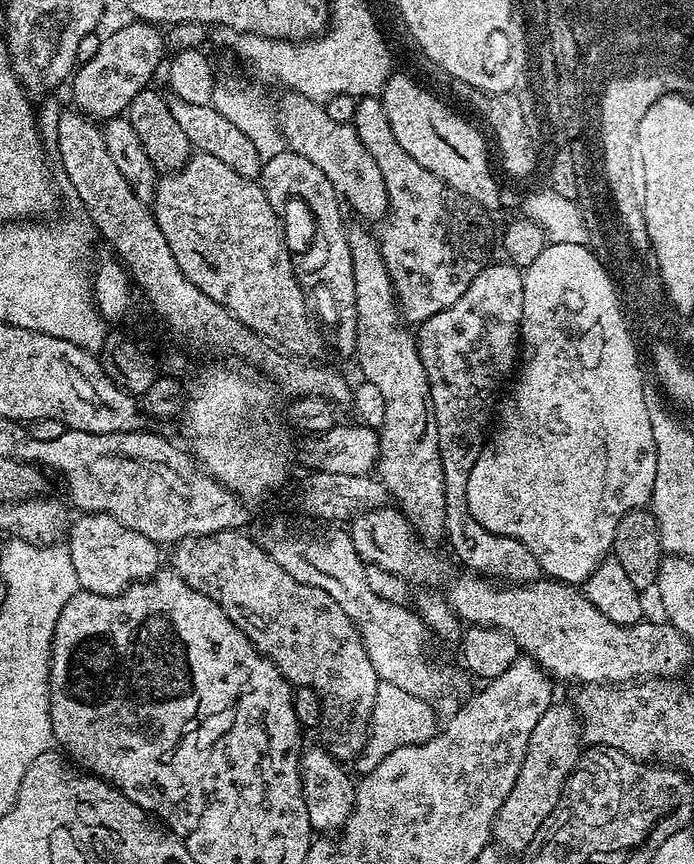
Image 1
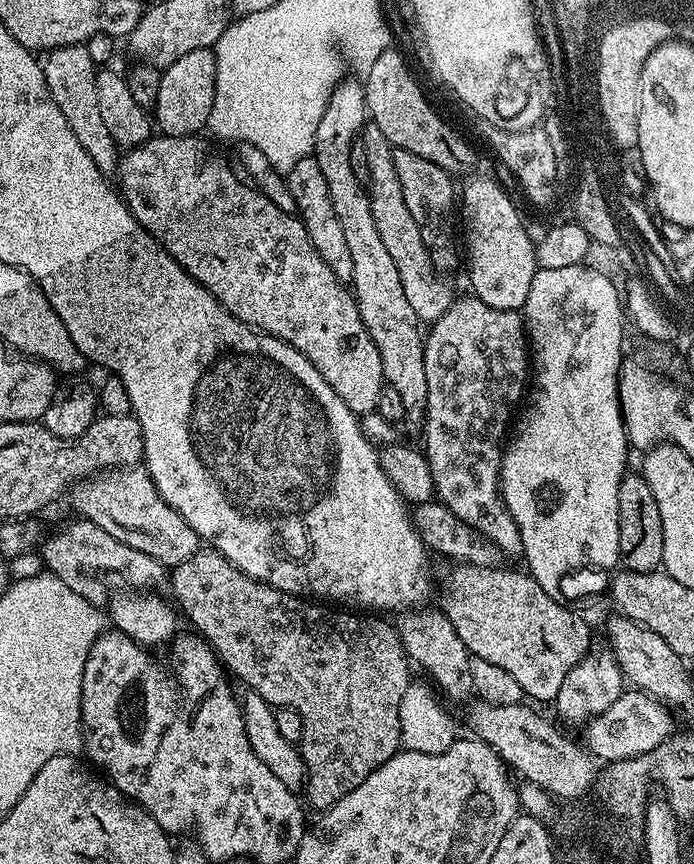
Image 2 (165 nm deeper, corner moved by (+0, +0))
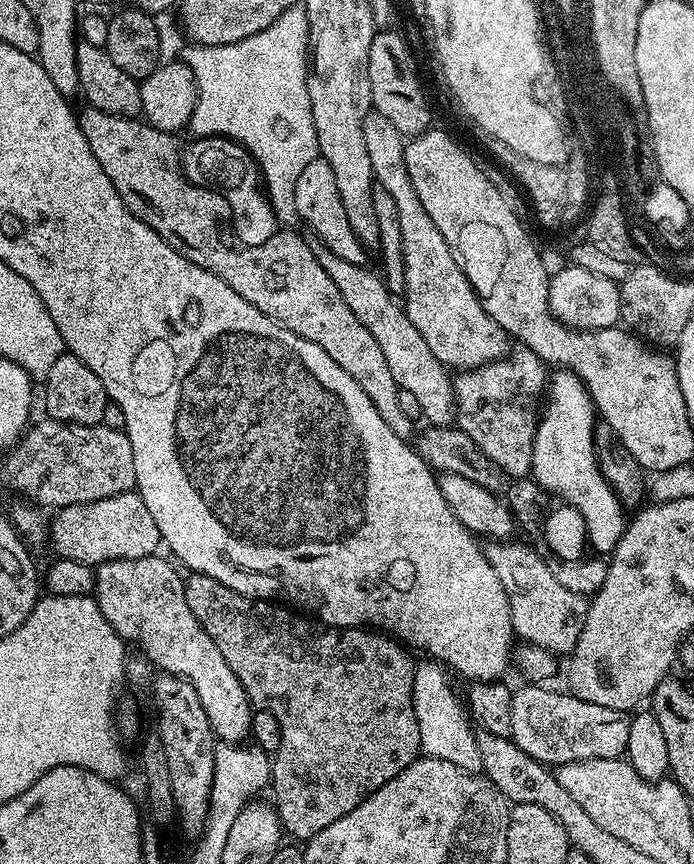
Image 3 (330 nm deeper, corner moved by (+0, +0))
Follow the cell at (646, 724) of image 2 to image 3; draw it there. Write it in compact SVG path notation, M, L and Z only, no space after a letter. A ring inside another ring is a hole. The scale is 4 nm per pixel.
M528 682L525 688L516 688L510 702L511 740L518 750L525 752L530 758L545 766L559 766L575 760L597 760L610 758L615 760L626 753L626 742L630 738L629 717L619 712L619 707L609 706L604 702L580 700L576 696L564 692L551 692L548 686L536 682Z

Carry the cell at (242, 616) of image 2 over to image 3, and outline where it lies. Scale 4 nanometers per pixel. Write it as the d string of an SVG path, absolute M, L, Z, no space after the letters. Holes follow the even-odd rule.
M201 572L191 573L184 580L184 593L190 610L194 610L194 618L198 618L202 630L206 630L206 634L210 634L210 638L214 638L214 646L218 646L218 650L222 650L222 658L226 658L226 662L230 662L230 670L234 672L238 682L244 687L253 709L261 708L274 714L274 718L278 718L278 726L282 726L282 746L278 746L278 750L271 757L270 792L276 795L274 807L276 815L280 818L281 829L287 835L289 832L294 839L300 840L296 842L306 842L310 838L314 838L314 834L318 834L318 830L326 830L326 826L330 826L330 822L338 822L338 818L350 814L350 810L354 810L366 797L374 794L374 790L386 786L386 782L390 782L390 778L402 774L402 770L406 770L406 766L410 766L421 755L418 718L414 714L414 706L412 705L412 687L414 686L416 664L408 657L410 652L405 645L376 630L332 628L328 624L321 624L319 619L308 614L301 614L291 607L277 606L266 600L252 600L248 596L230 590L230 586L222 586L222 582L218 582Z

